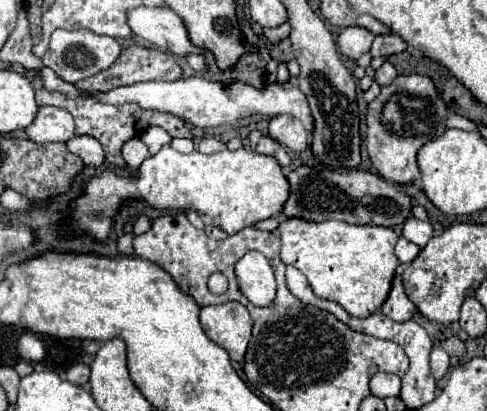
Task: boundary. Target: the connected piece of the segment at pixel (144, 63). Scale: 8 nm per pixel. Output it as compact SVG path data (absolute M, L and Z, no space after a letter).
M130 45L130 47L122 49L118 61L110 69L100 71L98 75L94 75L90 79L78 81L76 87L84 89L84 91L110 91L114 87L130 85L136 81L176 81L176 79L180 79L180 73L182 73L182 69L172 55L158 51L158 49L148 49L142 45Z

